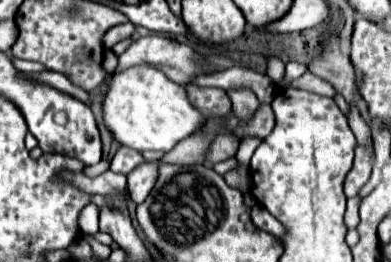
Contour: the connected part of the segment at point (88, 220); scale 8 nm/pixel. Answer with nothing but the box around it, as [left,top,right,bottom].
[78,203,99,234]

